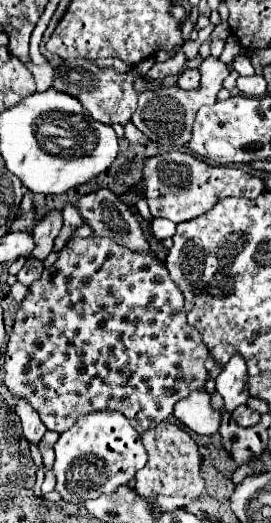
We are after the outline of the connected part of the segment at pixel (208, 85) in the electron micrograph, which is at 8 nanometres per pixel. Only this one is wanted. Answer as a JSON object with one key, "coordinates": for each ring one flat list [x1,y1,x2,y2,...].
{"coordinates":[[209,57,209,59,205,59,201,63,199,73,203,75,199,89,186,91,174,86,163,87,159,91,139,93,139,105,137,105,137,111,131,117,131,123,139,131,143,131,151,141,155,141,157,145,183,149,187,145,187,141,191,141,191,125,193,125,195,113,199,111,201,105,213,105,215,103,215,97,217,97,217,93,221,89,223,79,229,75,229,69,219,59]]}

